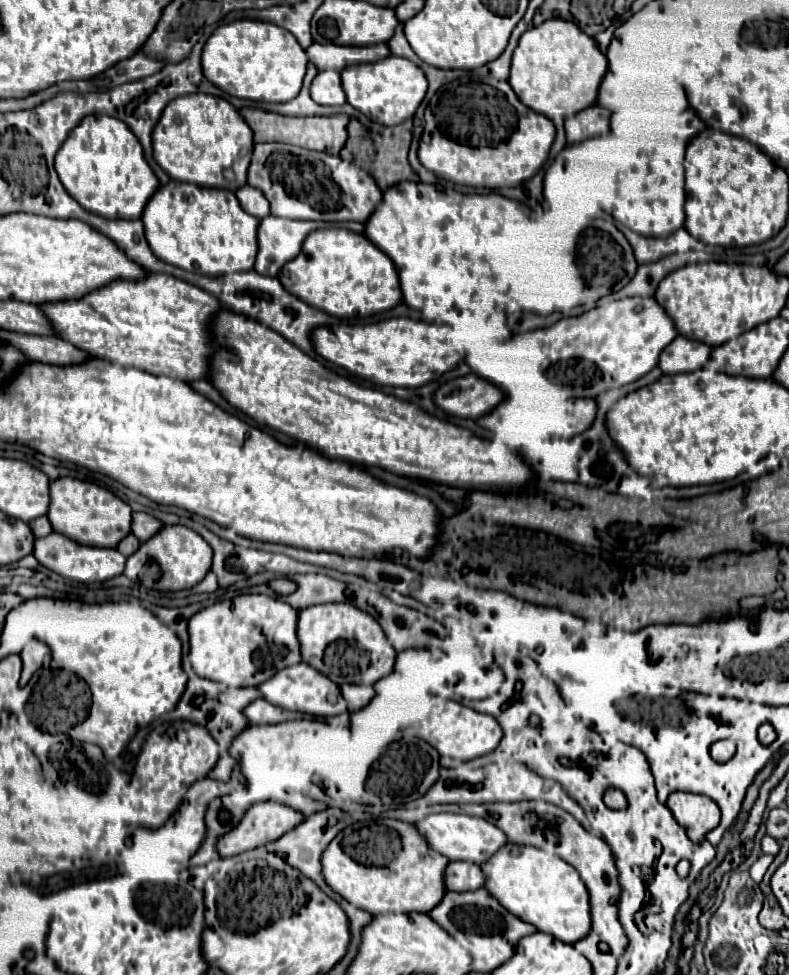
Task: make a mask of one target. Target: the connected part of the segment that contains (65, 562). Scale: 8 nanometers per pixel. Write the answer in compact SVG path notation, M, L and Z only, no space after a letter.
M49 533L47 537L41 537L35 541L35 553L37 561L45 565L47 569L59 573L61 577L81 581L81 583L93 583L93 581L107 581L123 573L125 569L125 557L117 549L101 549L101 547L89 547L89 545L79 545L71 541L69 537L61 533Z

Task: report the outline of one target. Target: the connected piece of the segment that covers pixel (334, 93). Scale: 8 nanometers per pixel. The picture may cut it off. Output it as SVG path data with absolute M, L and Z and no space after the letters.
M321 71L311 83L311 99L319 105L343 105L345 93L337 71Z

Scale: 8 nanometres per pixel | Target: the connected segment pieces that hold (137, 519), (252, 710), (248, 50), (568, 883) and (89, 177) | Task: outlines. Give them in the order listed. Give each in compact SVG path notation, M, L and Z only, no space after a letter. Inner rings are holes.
M133 513L133 523L131 523L131 533L141 541L151 539L159 529L163 527L163 523L147 513Z
M257 699L253 701L247 709L245 715L249 719L249 725L263 725L263 723L281 723L285 721L287 709L281 709L277 705L271 705L267 699ZM277 713L277 717L275 717Z
M253 19L217 27L203 47L201 61L203 75L225 93L269 103L283 103L297 97L307 67L305 51L287 29Z
M507 843L481 867L489 877L485 889L493 893L509 913L515 913L523 921L535 925L539 931L545 931L563 943L577 943L591 931L587 887L579 873L561 857L531 845Z
M87 115L67 137L55 157L55 169L59 173L61 183L69 191L69 195L83 205L83 209L101 215L105 219L141 219L147 201L159 189L159 179L145 161L143 147L133 131L115 117L109 115Z

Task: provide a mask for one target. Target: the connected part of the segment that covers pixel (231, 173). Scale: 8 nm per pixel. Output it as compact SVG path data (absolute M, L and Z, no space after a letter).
M213 95L177 97L177 101L171 101L165 107L157 129L153 131L153 157L159 167L177 181L237 191L247 183L251 155L251 127L229 101Z

